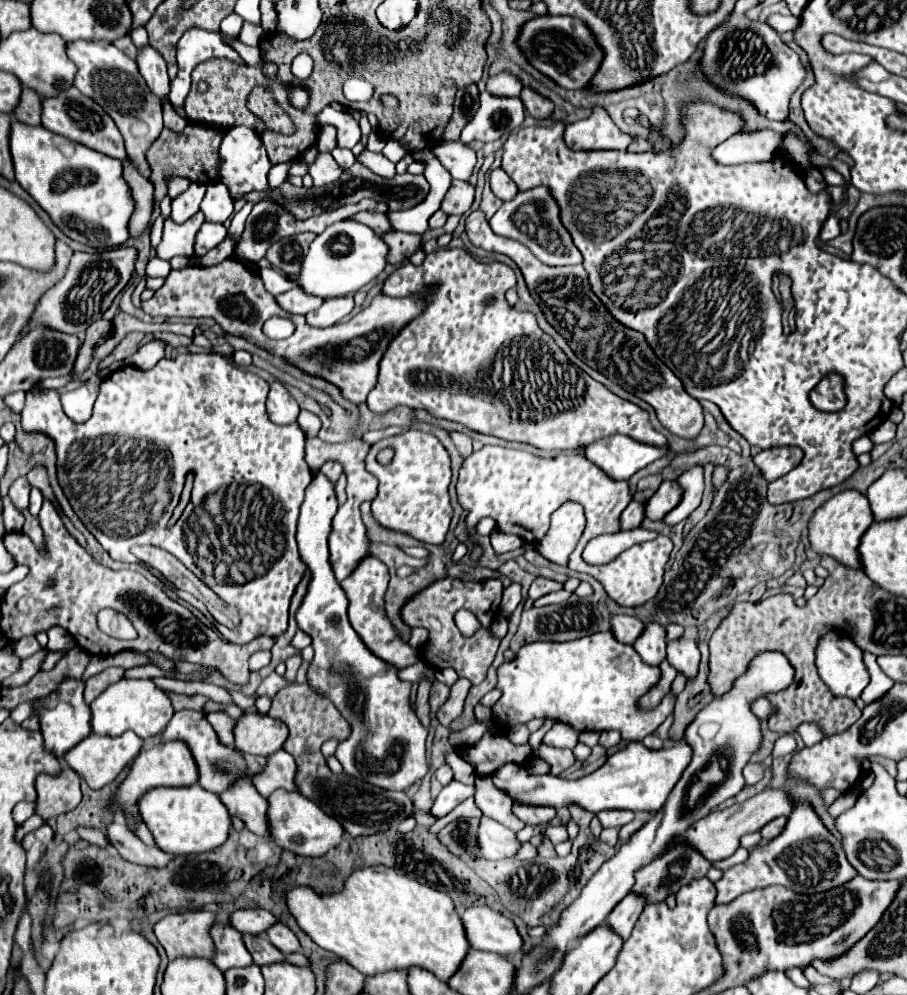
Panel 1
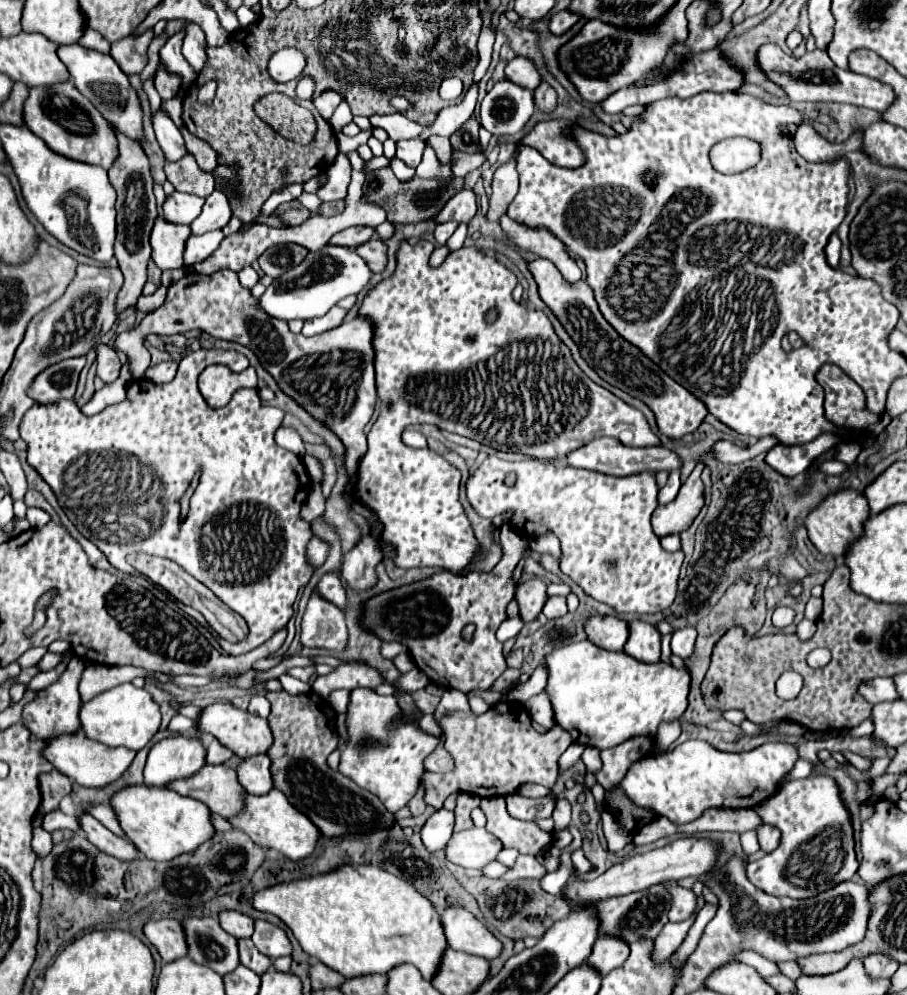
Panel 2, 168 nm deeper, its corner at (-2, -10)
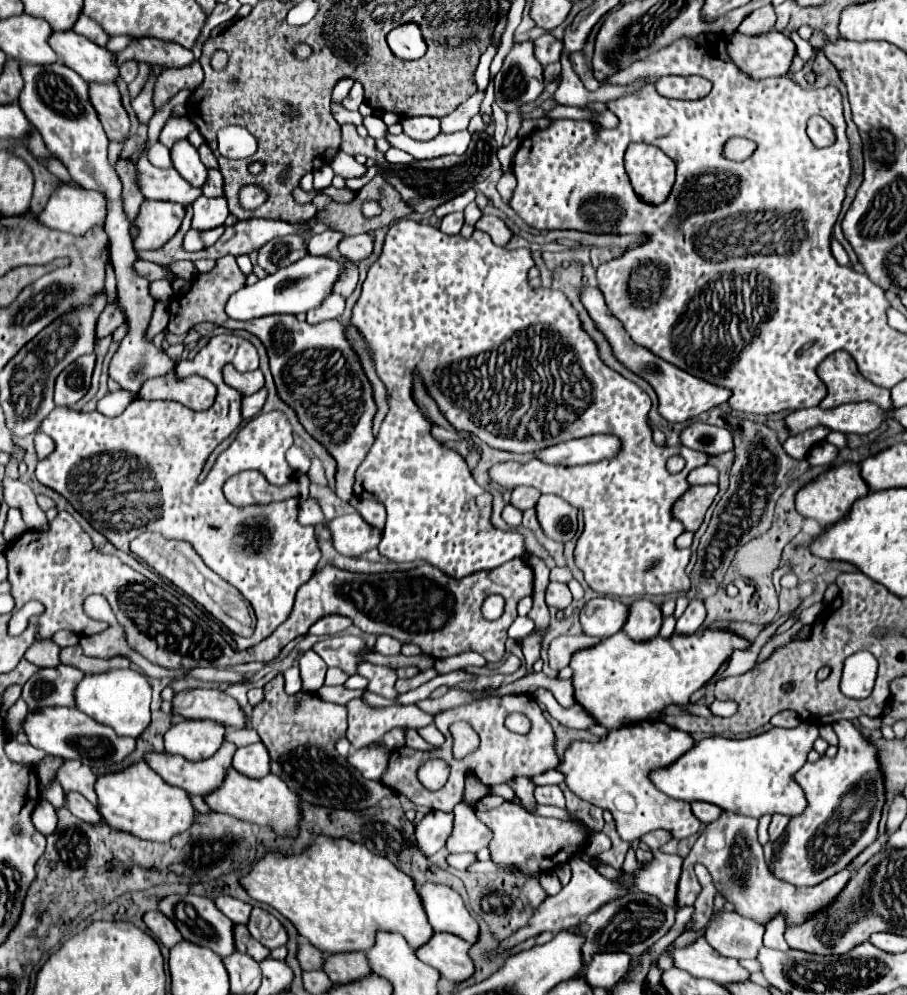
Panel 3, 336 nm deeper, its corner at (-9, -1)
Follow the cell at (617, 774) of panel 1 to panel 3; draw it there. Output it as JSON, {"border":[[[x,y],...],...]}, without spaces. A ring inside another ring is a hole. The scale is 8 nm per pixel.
{"border":[[[800,723],[794,729],[772,727],[748,739],[728,739],[720,735],[708,737],[698,741],[698,745],[690,749],[682,761],[670,765],[670,769],[658,769],[658,773],[652,773],[652,781],[674,799],[708,801],[720,809],[756,819],[766,813],[798,817],[806,809],[806,795],[804,789],[792,781],[792,775],[806,763],[806,755],[816,739],[818,727],[810,723]]]}

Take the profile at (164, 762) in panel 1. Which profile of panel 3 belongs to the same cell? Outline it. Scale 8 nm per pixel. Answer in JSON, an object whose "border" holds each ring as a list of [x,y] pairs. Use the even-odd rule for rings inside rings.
{"border":[[[182,721],[178,725],[174,725],[166,737],[164,737],[164,745],[166,751],[172,755],[182,755],[186,759],[192,761],[200,761],[200,759],[208,759],[212,757],[222,741],[224,741],[224,731],[226,727],[222,723],[216,721]]]}

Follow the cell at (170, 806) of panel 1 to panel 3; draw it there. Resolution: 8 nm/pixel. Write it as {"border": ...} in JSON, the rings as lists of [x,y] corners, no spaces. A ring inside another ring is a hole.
{"border":[[[138,761],[116,773],[98,775],[94,791],[98,795],[96,809],[110,827],[126,829],[126,833],[148,841],[170,841],[174,833],[186,831],[196,815],[186,791],[168,785],[146,761]]]}

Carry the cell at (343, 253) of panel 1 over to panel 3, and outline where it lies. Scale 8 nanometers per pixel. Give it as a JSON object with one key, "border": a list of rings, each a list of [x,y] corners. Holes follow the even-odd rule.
{"border":[[[308,255],[290,267],[278,269],[278,273],[274,273],[274,275],[266,275],[264,279],[260,279],[258,283],[250,285],[250,287],[238,289],[228,299],[226,313],[230,319],[240,319],[240,321],[274,315],[274,313],[292,313],[292,315],[306,313],[306,311],[318,307],[322,303],[322,299],[326,295],[330,295],[330,289],[332,289],[334,281],[338,279],[340,271],[342,271],[342,265],[336,259]]]}

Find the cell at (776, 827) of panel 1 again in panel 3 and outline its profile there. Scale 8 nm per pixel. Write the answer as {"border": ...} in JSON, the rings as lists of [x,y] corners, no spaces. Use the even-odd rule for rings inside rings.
{"border":[[[774,815],[772,817],[772,823],[770,823],[770,841],[776,841],[784,833],[788,821],[790,819],[786,815]]]}

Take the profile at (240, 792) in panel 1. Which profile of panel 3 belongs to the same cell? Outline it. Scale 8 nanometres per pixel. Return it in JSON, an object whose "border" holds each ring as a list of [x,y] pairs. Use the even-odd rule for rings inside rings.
{"border":[[[224,741],[222,747],[204,761],[188,761],[182,755],[170,755],[166,751],[146,753],[146,763],[162,775],[170,785],[176,785],[192,795],[206,795],[222,783],[226,769],[232,765],[236,745]]]}

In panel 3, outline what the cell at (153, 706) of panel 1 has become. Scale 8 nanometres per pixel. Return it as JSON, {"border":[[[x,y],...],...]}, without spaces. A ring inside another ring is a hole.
{"border":[[[108,669],[102,673],[84,675],[74,689],[76,709],[90,715],[94,721],[112,727],[118,735],[138,737],[150,723],[150,697],[152,687],[148,679],[134,669]]]}

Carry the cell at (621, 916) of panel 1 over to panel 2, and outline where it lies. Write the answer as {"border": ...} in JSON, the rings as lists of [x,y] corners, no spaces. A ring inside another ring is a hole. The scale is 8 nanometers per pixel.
{"border":[[[599,934],[593,952],[589,956],[589,962],[605,976],[613,968],[621,966],[629,956],[629,944],[623,938],[615,938],[611,934]]]}

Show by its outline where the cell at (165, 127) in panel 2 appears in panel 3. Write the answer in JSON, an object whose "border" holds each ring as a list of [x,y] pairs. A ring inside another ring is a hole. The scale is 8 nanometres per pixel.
{"border":[[[178,141],[172,149],[172,163],[174,169],[192,185],[202,189],[206,185],[208,179],[208,169],[204,167],[204,163],[198,157],[198,151],[190,145],[190,141]]]}

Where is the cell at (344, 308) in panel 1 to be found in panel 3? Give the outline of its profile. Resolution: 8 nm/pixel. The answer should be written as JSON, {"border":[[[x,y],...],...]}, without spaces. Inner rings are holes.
{"border":[[[328,295],[316,309],[310,309],[306,315],[308,323],[320,323],[326,319],[340,319],[342,313],[344,313],[344,297]]]}

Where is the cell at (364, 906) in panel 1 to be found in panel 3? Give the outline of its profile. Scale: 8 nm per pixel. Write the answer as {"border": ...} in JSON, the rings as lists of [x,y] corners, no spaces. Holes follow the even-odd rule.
{"border":[[[318,835],[300,855],[268,851],[248,875],[240,877],[240,885],[254,901],[268,903],[286,919],[290,919],[296,931],[322,953],[344,953],[346,949],[362,949],[366,953],[366,949],[370,949],[370,945],[374,943],[376,931],[400,933],[406,937],[412,949],[418,949],[434,933],[430,929],[430,923],[426,921],[426,913],[422,911],[422,901],[414,889],[412,879],[390,861],[386,861],[386,857],[376,855],[364,845],[344,837],[334,839]]]}

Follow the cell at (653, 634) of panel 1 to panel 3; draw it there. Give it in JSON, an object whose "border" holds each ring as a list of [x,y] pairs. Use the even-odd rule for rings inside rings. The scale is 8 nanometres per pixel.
{"border":[[[636,599],[628,607],[626,625],[622,627],[622,631],[628,633],[634,641],[648,641],[658,635],[660,625],[662,625],[660,607],[648,599]]]}

